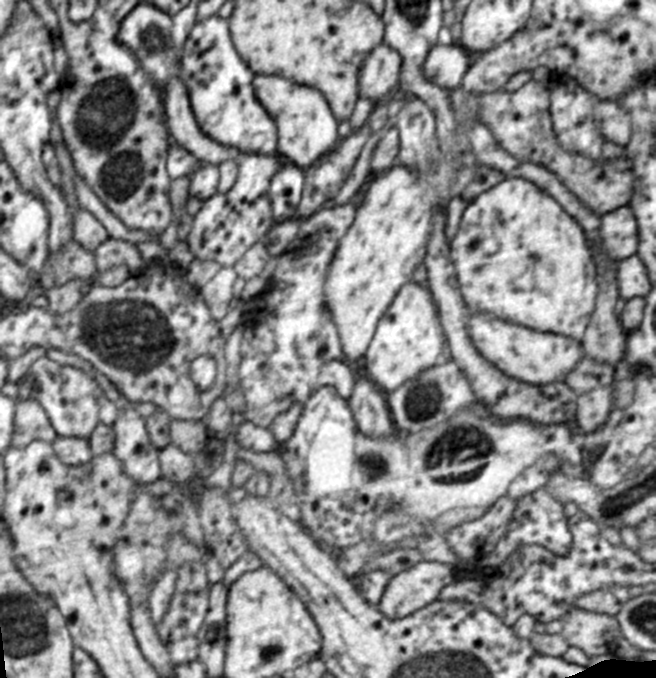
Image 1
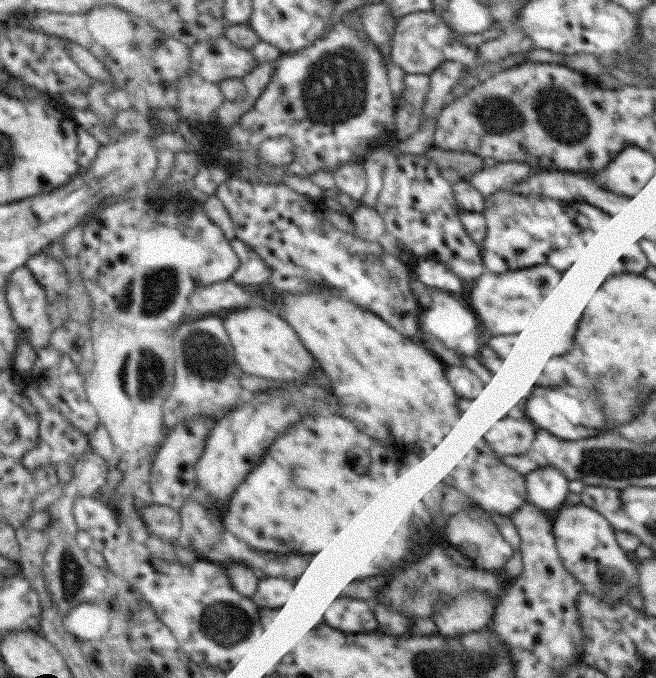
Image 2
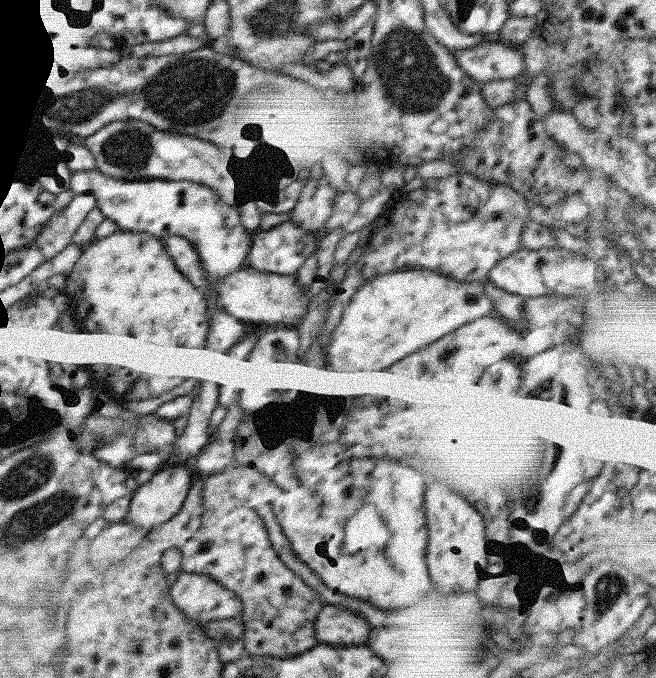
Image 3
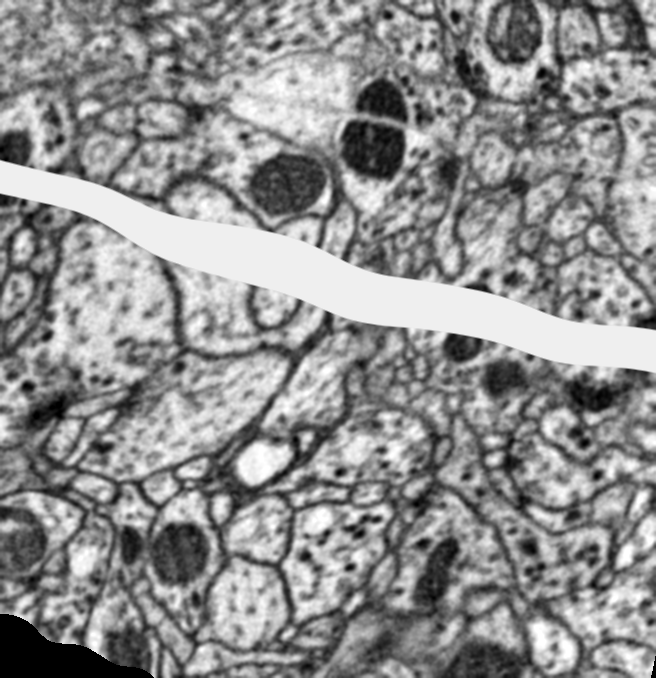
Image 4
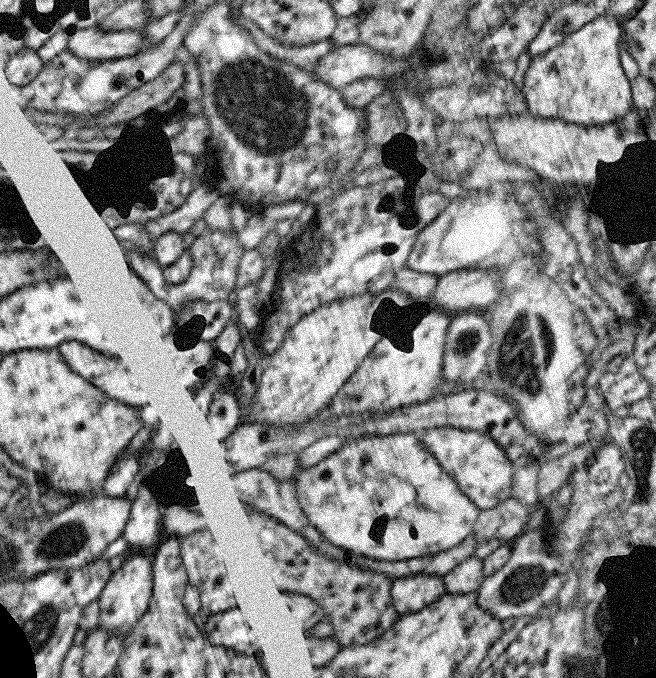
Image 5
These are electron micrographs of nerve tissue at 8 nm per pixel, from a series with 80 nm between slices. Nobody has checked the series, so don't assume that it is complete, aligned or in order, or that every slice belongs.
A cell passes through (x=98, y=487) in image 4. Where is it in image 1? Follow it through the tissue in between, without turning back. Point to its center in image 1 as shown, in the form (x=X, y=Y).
(x=446, y=62)

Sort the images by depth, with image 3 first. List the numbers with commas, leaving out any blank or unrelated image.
3, 5, 1, 2, 4

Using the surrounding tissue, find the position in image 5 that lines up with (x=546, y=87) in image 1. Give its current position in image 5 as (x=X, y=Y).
(x=211, y=612)

